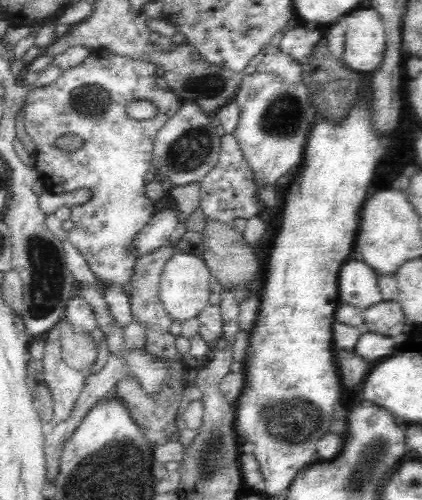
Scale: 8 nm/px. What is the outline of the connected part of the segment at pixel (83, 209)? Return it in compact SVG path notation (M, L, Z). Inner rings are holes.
M104 48L94 49L82 64L64 69L56 82L32 90L23 106L23 126L36 143L34 168L38 170L39 180L43 182L45 191L55 195L77 189L92 191L92 198L87 204L70 208L71 218L65 239L84 255L90 269L98 277L120 285L128 285L132 276L136 258L131 254L131 242L154 215L152 202L145 196L154 135L168 118L178 112L182 104L182 100L172 91L158 87L156 67L156 64L144 59L112 53ZM140 99L150 100L156 105L158 112L154 118L134 120L126 114L126 102ZM66 133L76 133L84 137L86 144L77 153L62 153L53 142Z

